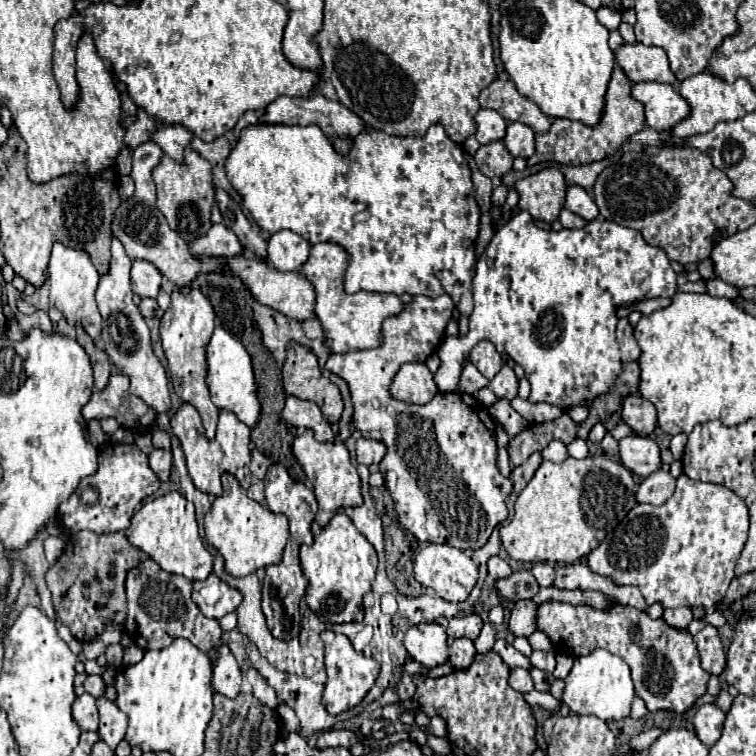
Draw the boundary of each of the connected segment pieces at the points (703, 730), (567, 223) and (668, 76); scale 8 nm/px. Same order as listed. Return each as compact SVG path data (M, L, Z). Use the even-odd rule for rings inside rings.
M702 705L696 715L694 715L694 729L698 739L706 745L712 747L720 735L722 735L722 725L724 725L724 713L718 705Z
M564 209L558 219L560 219L560 223L562 223L566 229L580 229L580 227L584 227L584 225L588 223L586 219L580 219L576 213L572 213L572 211L568 211L568 209Z
M636 41L634 45L624 43L614 51L614 57L632 83L640 81L658 81L670 85L676 83L676 77L668 65L668 57L660 47L646 47L640 41Z

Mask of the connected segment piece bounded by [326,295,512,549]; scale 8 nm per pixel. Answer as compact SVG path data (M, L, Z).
M414 295L412 301L404 305L400 315L384 321L384 343L380 347L342 355L332 353L326 361L326 369L342 377L350 387L354 403L354 429L360 431L362 437L370 437L386 445L386 455L380 461L380 473L384 475L384 485L390 491L400 525L420 543L446 543L458 549L478 549L488 541L492 529L506 519L506 497L512 491L512 481L502 477L496 465L496 423L492 421L486 405L460 391L456 391L458 395L438 393L426 405L410 405L394 399L390 393L392 379L404 363L424 361L436 347L440 347L452 311L454 301L448 295Z

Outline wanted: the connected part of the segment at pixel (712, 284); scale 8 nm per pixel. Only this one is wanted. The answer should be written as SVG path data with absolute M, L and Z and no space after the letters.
M708 279L704 281L706 283L706 293L708 295L716 295L716 297L724 297L724 299L736 299L738 297L738 289L724 283L722 279Z

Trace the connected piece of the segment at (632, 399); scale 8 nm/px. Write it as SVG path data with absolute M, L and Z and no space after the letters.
M628 395L622 405L622 421L630 425L636 435L646 437L656 427L656 407L640 395Z

